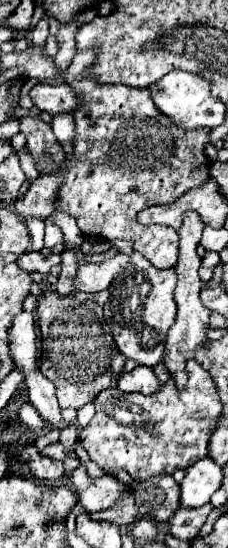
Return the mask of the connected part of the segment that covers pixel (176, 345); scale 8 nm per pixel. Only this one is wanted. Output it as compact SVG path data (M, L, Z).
M188 211L184 213L184 221L182 221L182 227L178 229L178 237L180 237L180 253L178 253L178 263L176 263L176 289L174 289L174 301L176 301L176 307L178 307L178 317L176 317L176 323L170 327L168 331L168 341L166 341L166 351L164 351L164 365L166 369L170 369L170 373L176 377L176 383L178 387L182 389L184 383L186 383L186 373L184 373L184 367L186 367L186 361L190 357L194 357L196 349L208 339L206 333L208 333L208 317L210 317L210 311L202 305L200 301L200 291L202 291L202 281L198 277L198 267L200 267L200 257L196 253L196 247L200 243L200 237L202 237L202 231L204 231L204 223L200 221L200 215L194 213L194 211Z

